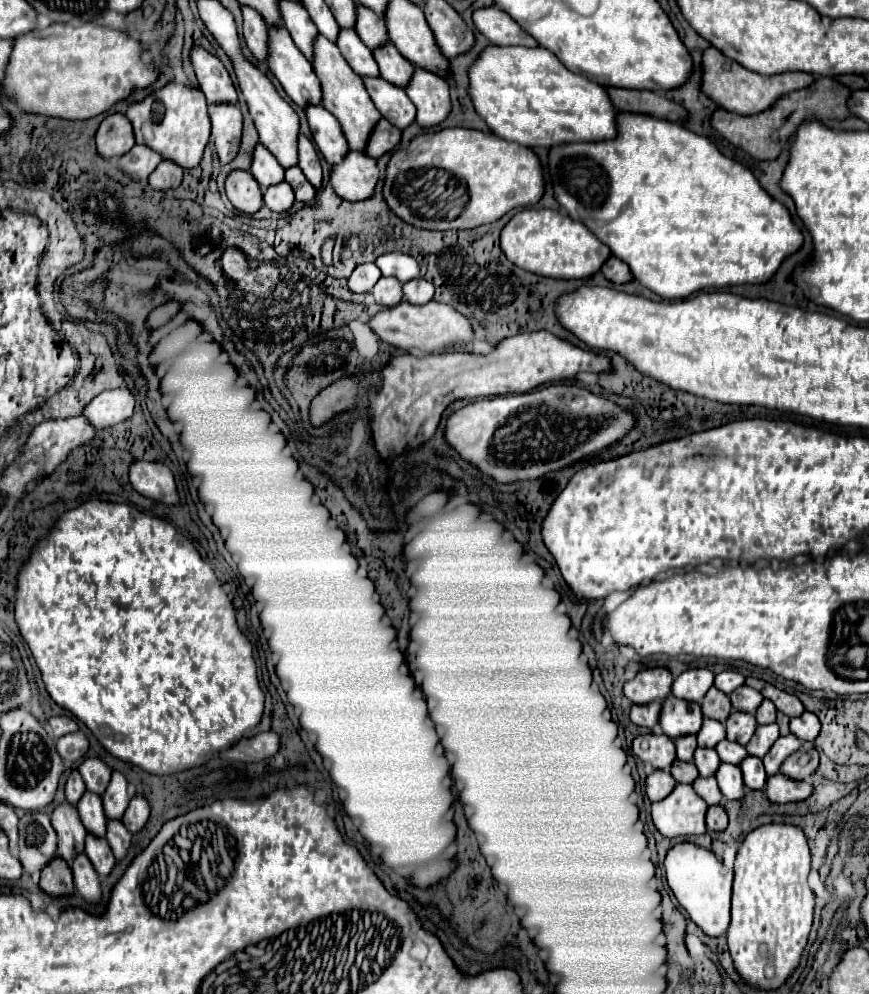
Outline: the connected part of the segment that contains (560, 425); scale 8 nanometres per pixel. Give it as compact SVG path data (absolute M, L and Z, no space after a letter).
M548 385L520 395L480 399L446 419L444 439L462 459L498 483L534 481L590 453L618 443L636 425L636 415L578 385Z

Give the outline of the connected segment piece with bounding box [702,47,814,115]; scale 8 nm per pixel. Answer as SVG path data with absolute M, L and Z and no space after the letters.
M716 47L706 49L704 53L704 83L702 91L712 97L712 101L720 103L728 111L736 111L740 115L758 115L762 111L772 109L772 105L792 91L804 89L814 83L814 77L808 73L780 73L780 75L760 75L750 69L742 69L740 63L728 59Z

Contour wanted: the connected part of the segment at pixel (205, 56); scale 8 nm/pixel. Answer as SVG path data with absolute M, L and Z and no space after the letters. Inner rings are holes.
M194 47L192 65L200 81L200 89L206 95L208 105L220 105L220 103L236 105L238 103L238 93L232 83L232 77L220 59L210 55L202 47Z

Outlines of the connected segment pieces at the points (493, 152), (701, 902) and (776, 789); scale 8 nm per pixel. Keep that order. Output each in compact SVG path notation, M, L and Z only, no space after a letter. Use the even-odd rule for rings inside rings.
M454 127L442 129L440 133L418 135L406 149L392 155L386 169L384 199L400 219L414 227L434 231L474 229L478 225L498 221L516 207L536 205L544 195L544 187L546 183L540 159L530 147L506 141L494 133Z
M680 843L672 847L664 861L666 879L676 895L678 903L686 909L690 919L708 937L724 937L730 925L730 891L732 875L724 875L724 865L714 857L712 851L698 847L694 843Z
M772 775L766 783L766 791L768 791L768 799L772 803L784 805L784 803L798 803L798 801L808 799L814 793L814 787L812 787L810 779L794 781L794 779L788 779L782 775L776 775L776 777Z

